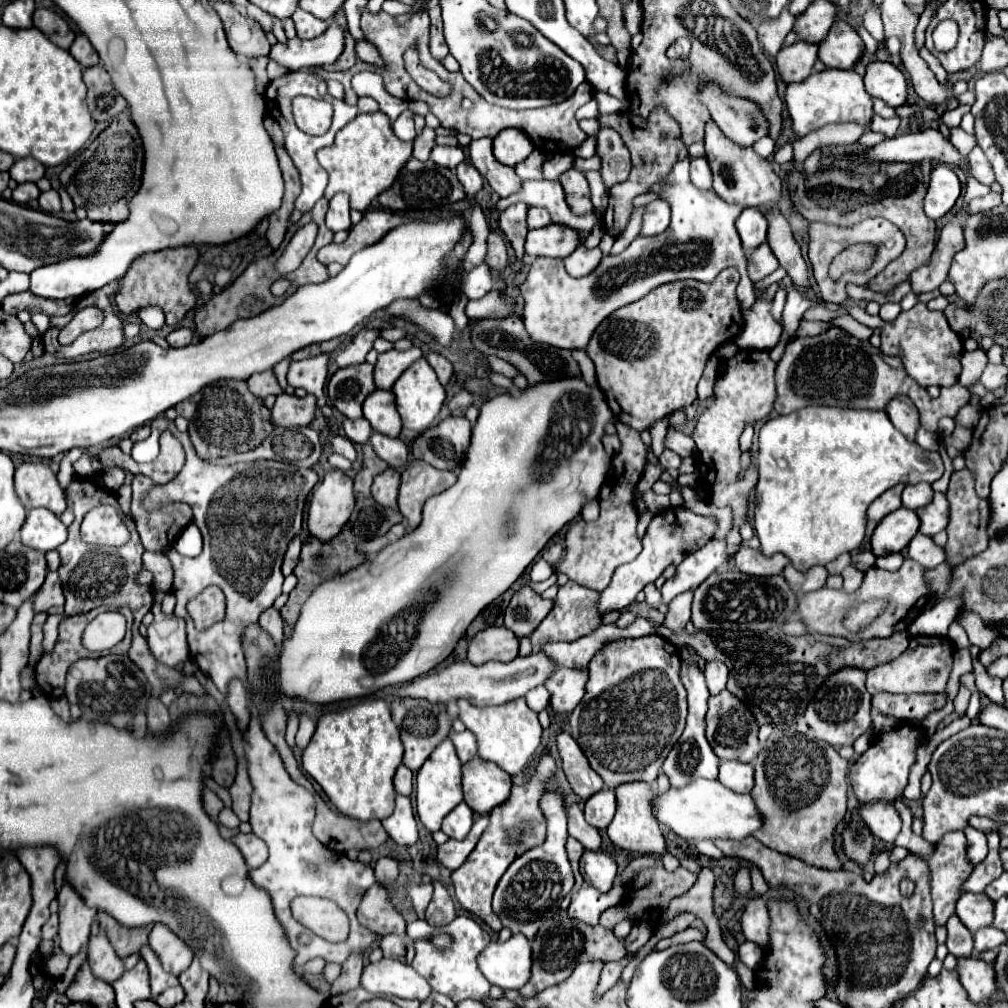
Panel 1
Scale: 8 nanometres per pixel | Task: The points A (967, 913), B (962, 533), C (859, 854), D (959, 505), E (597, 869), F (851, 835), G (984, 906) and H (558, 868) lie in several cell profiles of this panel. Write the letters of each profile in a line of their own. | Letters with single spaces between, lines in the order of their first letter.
A G
B D
C F
E
H

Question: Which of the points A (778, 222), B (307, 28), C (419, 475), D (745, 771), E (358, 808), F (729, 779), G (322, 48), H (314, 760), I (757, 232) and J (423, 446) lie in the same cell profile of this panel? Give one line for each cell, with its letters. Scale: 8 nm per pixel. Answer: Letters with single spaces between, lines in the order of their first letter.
A
B
C
D F
E H
G
I
J

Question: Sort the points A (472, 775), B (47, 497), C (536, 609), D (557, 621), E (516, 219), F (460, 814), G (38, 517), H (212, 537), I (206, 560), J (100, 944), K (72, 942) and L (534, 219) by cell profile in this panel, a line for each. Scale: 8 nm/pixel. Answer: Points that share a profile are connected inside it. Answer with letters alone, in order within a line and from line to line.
A
B
C
D
E
F
G
H I
J
K
L

